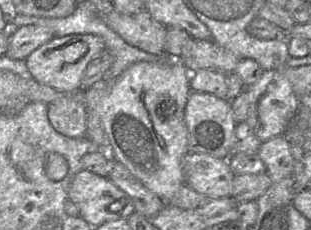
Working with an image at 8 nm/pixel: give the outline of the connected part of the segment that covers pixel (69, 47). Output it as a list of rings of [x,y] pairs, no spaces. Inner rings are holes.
[[[93,34],[54,37],[34,50],[26,59],[31,76],[41,84],[65,93],[81,91],[81,80],[88,63],[105,49],[104,40]]]

